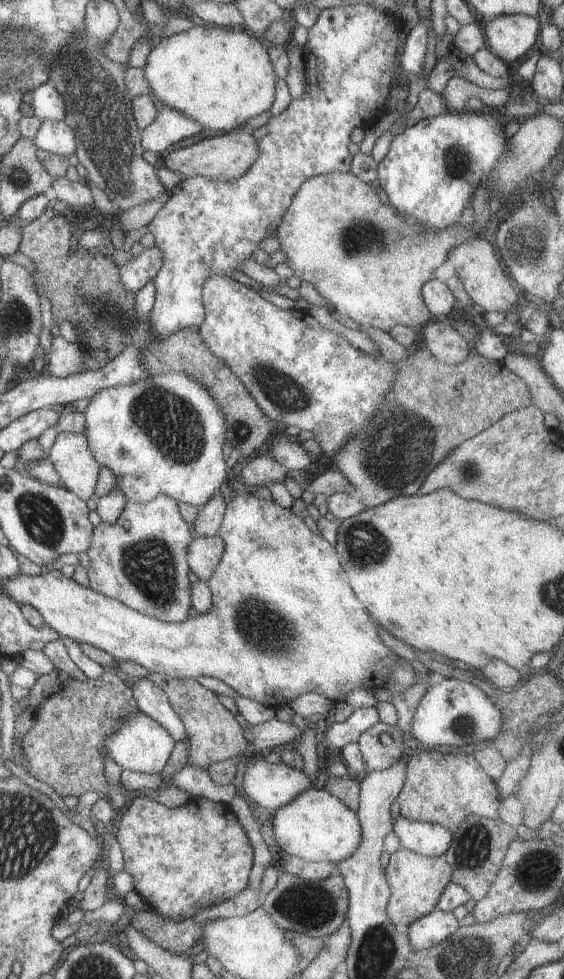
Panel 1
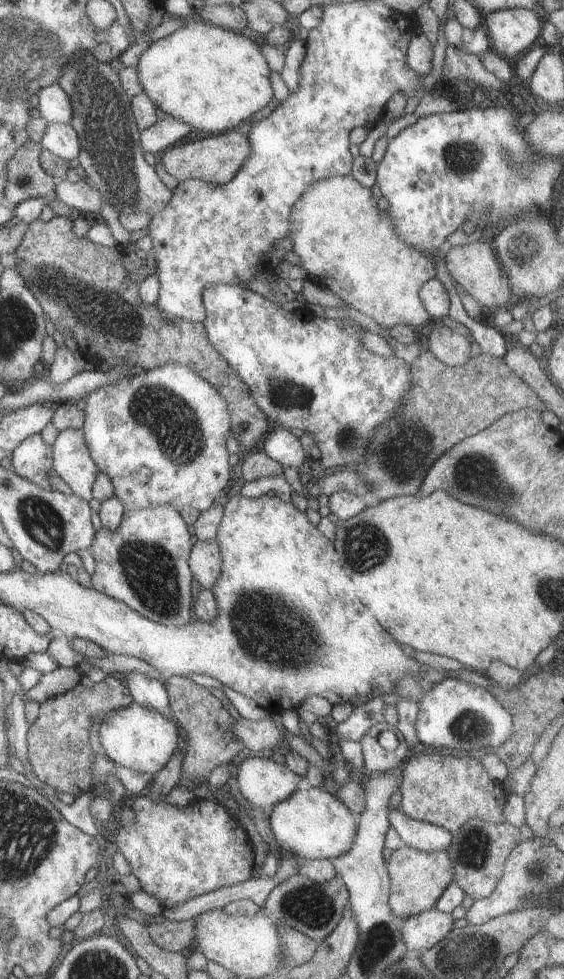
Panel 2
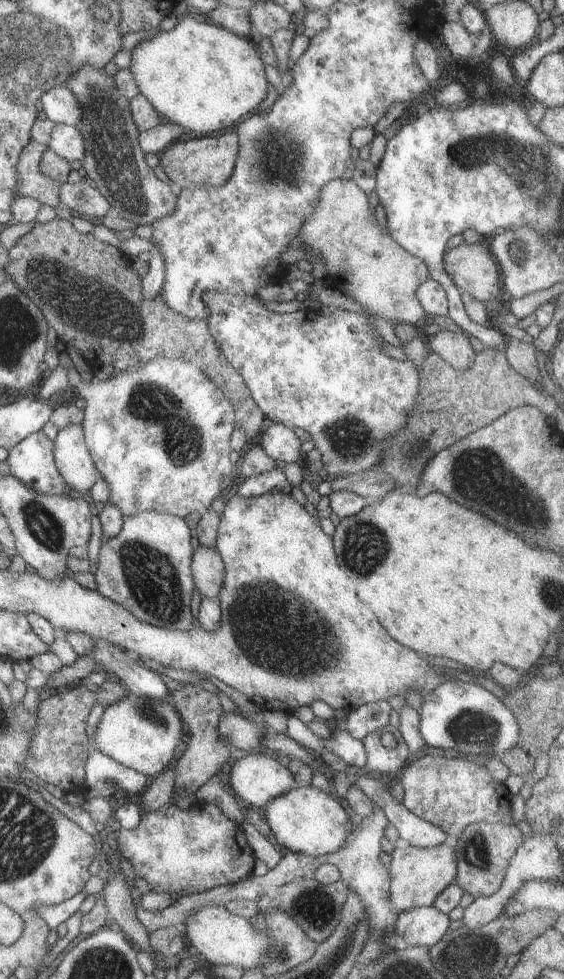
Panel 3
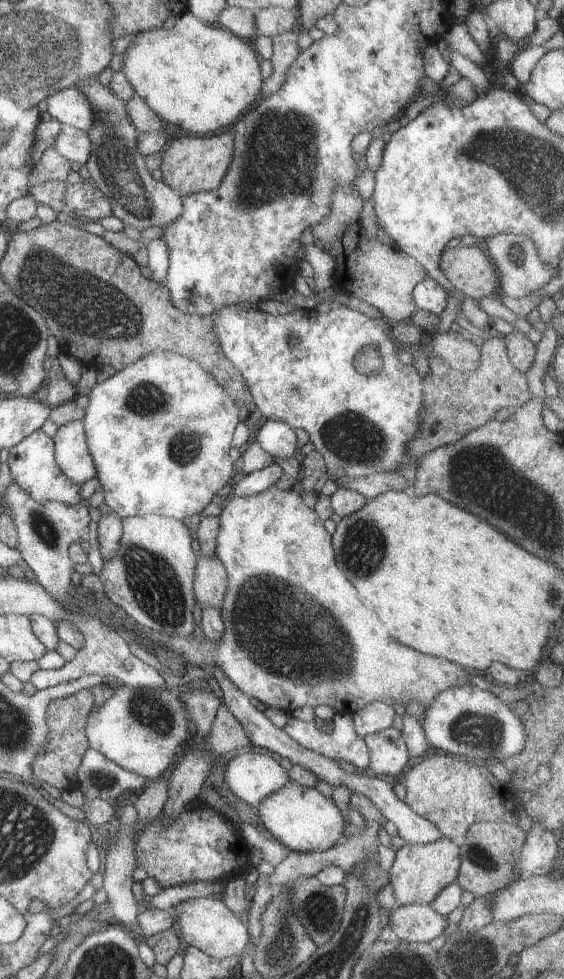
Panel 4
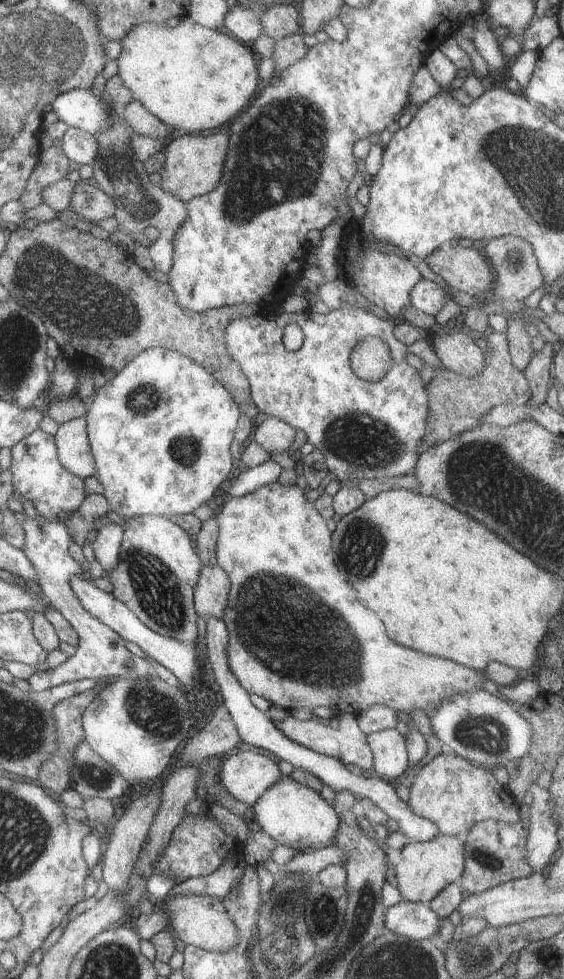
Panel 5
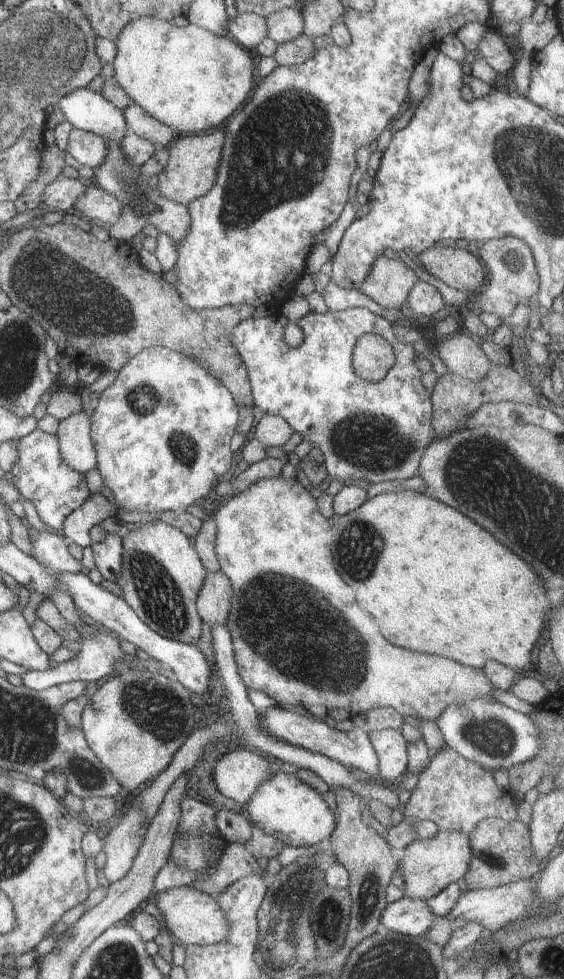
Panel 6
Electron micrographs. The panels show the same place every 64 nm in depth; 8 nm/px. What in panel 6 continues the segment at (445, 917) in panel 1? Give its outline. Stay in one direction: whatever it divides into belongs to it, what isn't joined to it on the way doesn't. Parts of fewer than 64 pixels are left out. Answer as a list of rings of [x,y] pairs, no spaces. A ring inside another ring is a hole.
[[[404,896],[386,905],[381,914],[381,926],[388,931],[422,937],[436,918],[425,900]]]

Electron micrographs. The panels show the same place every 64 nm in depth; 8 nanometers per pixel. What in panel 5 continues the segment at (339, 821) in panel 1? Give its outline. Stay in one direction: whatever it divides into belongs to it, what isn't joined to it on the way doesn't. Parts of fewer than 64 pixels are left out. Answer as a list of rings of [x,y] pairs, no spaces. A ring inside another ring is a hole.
[[[284,776],[269,786],[249,810],[249,820],[253,825],[269,834],[280,845],[297,851],[332,845],[339,827],[335,808],[322,799],[318,791],[296,782],[290,776]]]

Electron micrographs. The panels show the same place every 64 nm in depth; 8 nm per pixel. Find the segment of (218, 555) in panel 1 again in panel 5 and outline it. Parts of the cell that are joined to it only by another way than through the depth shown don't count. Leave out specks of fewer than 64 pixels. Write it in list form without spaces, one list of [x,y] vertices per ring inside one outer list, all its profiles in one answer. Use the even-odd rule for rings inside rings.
[[[217,564],[214,567],[202,565],[198,584],[193,594],[193,605],[197,616],[223,620],[228,604],[231,582],[225,570]]]

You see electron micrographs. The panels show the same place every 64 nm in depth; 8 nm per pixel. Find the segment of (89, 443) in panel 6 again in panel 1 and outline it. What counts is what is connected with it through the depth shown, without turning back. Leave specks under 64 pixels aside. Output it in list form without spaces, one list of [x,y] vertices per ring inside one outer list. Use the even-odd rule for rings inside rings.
[[[58,433],[48,457],[66,489],[86,502],[94,496],[101,466],[90,452],[84,433]]]

